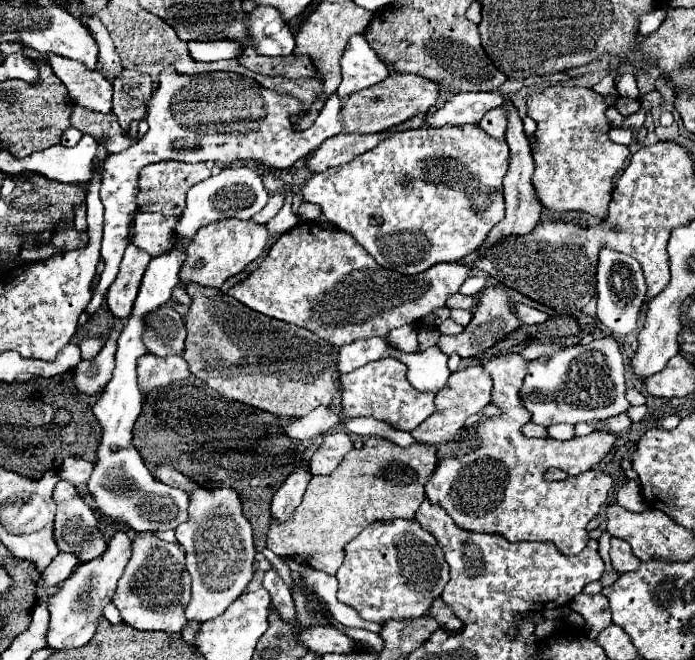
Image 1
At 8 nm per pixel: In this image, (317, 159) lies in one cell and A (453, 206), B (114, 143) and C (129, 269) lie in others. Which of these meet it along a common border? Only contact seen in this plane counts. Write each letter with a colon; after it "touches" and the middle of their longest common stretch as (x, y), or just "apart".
A: touches (355, 158)
B: apart
C: apart

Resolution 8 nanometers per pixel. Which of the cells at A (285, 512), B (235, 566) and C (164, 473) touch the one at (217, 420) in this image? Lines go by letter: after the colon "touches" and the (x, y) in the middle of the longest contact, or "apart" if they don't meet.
A: touches (278, 489)
B: touches (241, 508)
C: touches (176, 470)

